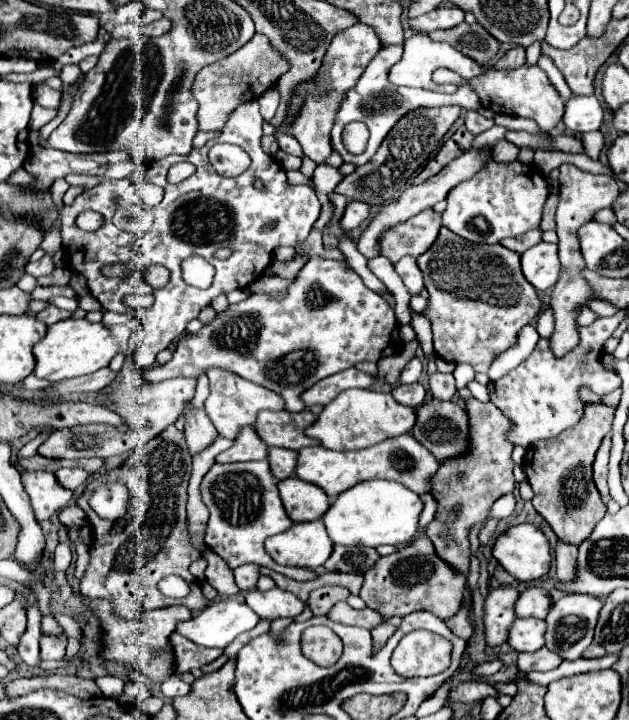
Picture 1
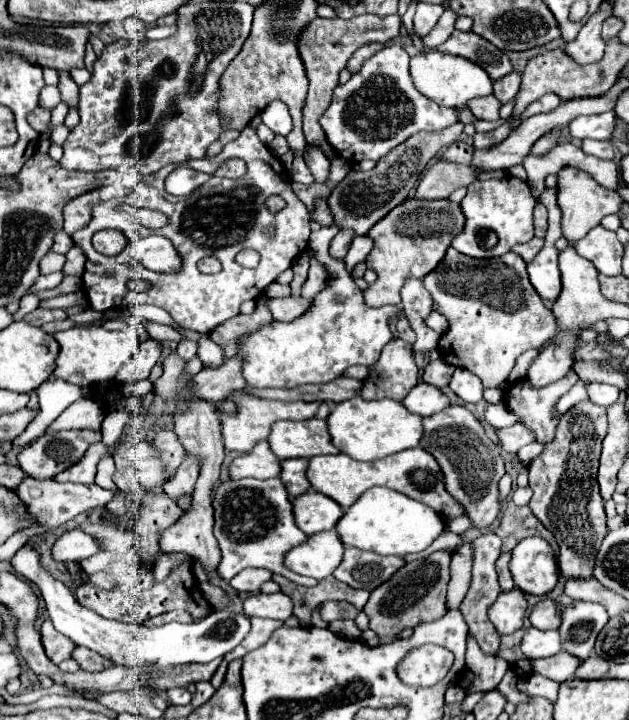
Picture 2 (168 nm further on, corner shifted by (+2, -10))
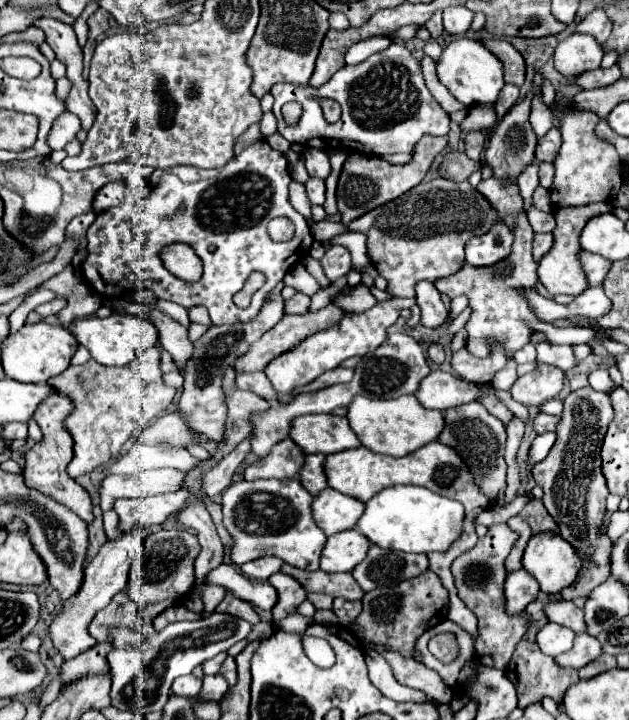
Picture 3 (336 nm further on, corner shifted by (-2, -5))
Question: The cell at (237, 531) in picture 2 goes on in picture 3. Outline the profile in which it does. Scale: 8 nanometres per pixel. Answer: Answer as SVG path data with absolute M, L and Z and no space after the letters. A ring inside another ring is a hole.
M285 478L285 480L239 480L233 482L229 488L223 490L223 526L231 534L231 562L235 566L241 566L245 562L251 562L261 556L277 556L283 562L301 568L301 570L319 570L319 556L321 548L325 544L323 530L313 522L311 518L311 500L313 496L301 486L297 478Z

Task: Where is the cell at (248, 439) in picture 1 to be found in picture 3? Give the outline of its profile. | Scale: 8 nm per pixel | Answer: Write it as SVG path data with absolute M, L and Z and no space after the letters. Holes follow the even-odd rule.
M285 438L283 442L277 442L271 448L271 454L267 458L257 458L253 464L245 468L245 480L257 480L257 478L293 478L297 476L299 468L303 464L303 452Z

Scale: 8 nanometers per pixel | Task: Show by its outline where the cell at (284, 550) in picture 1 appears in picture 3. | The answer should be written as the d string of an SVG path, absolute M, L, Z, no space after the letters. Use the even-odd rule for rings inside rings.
M345 530L327 536L327 546L323 546L321 568L325 572L351 572L367 554L369 540L357 530Z

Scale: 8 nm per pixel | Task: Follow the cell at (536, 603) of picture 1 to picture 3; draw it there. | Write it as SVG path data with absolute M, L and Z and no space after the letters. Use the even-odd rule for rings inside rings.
M549 600L545 604L545 616L549 622L567 626L573 632L583 632L585 628L581 608L577 608L573 602L567 602L567 600Z

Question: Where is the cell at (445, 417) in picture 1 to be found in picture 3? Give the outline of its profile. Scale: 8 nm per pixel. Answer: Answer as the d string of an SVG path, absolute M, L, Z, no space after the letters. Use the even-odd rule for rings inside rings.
M477 400L463 404L463 406L447 408L447 410L443 410L443 416L445 416L445 428L441 430L437 440L443 442L445 446L451 446L453 450L457 450L457 454L463 458L463 462L467 462L467 468L471 470L479 490L483 490L483 494L487 494L495 506L503 506L505 488L507 488L507 482L505 482L507 434L505 434L503 422L499 418L495 418L493 414L489 414L487 408Z

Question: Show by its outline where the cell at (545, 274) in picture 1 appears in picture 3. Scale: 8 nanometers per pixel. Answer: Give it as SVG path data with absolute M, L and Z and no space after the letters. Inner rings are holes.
M603 202L603 204L589 204L589 206L581 206L581 208L557 208L555 210L555 220L557 220L557 226L553 230L553 236L555 236L555 244L553 248L541 258L539 262L539 268L537 268L537 274L539 274L539 280L541 284L549 290L549 294L557 296L557 294L581 294L587 286L587 280L585 280L585 272L581 270L581 264L577 260L577 252L581 250L581 244L579 244L579 232L583 230L583 226L587 224L587 220L591 220L593 216L597 214L603 214L603 212L611 212L611 204Z

